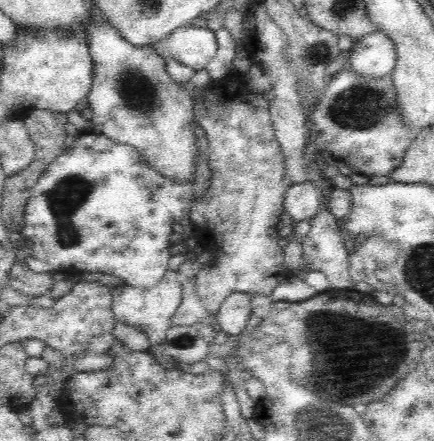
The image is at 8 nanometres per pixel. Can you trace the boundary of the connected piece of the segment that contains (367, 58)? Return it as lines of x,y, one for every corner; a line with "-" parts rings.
381,31
361,37
353,43
349,67
359,75
367,77
383,77
393,73
397,65
397,49
395,43

